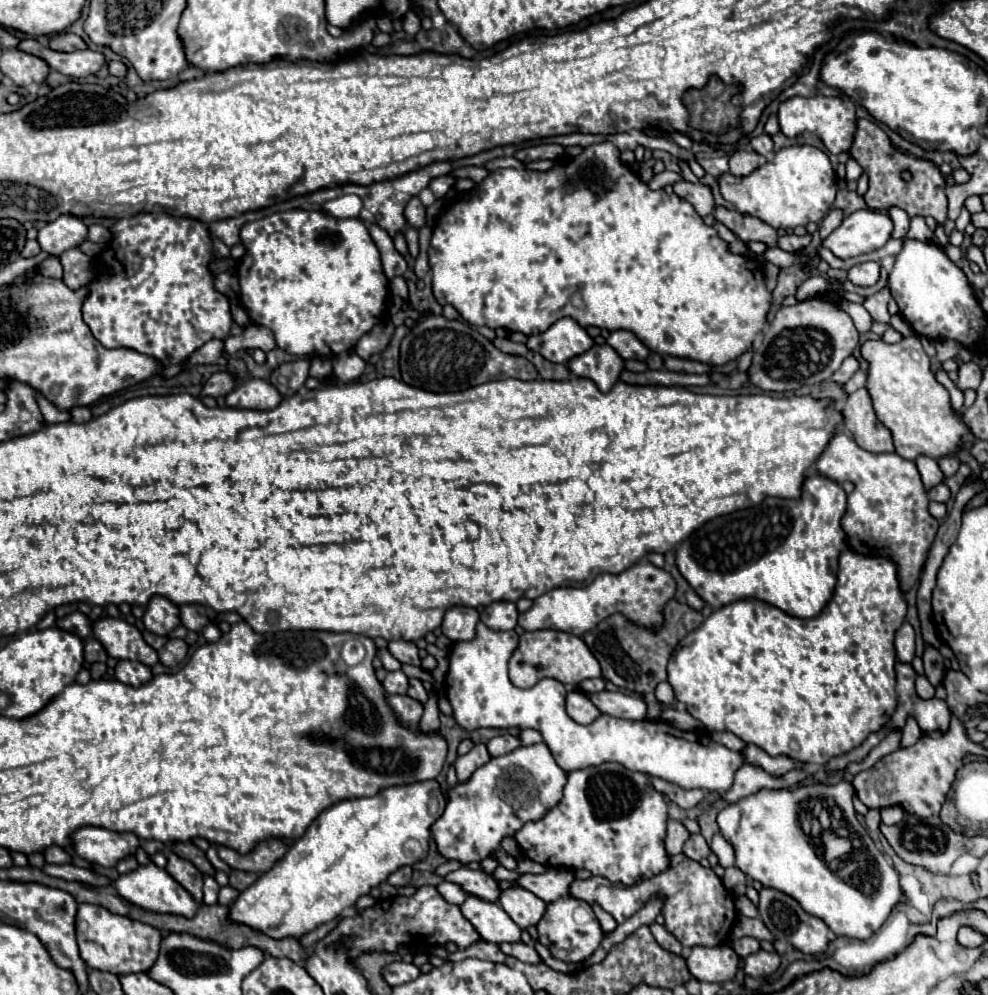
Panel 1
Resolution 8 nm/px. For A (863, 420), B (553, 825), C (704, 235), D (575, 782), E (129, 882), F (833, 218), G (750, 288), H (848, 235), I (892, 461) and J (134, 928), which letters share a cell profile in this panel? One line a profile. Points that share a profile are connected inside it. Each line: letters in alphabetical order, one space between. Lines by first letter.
A
B D
C G
E
F
H
I
J

